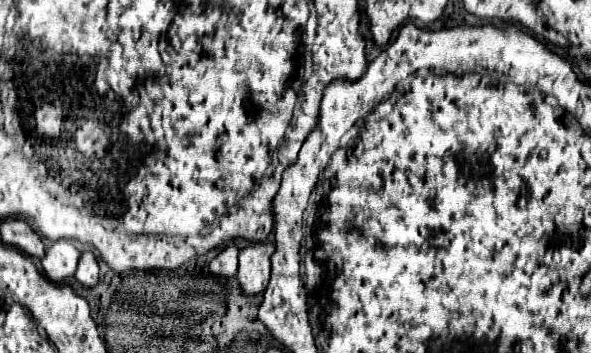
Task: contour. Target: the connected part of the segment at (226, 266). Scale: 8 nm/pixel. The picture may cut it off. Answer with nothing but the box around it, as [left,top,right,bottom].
[210,243,238,277]

